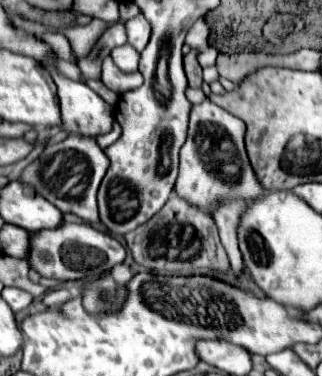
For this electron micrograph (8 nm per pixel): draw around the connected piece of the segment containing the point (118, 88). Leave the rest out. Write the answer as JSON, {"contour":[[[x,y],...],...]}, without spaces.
{"contour":[[[108,56],[108,58],[104,58],[104,64],[102,64],[102,82],[116,94],[122,94],[122,92],[138,88],[142,84],[142,74],[140,72],[126,74],[126,72],[118,70],[118,66],[114,66],[112,58]]]}

